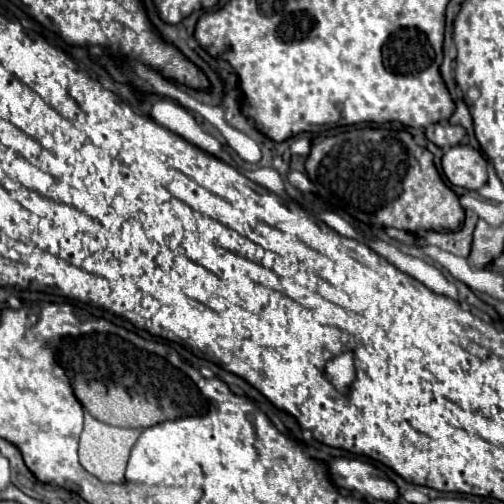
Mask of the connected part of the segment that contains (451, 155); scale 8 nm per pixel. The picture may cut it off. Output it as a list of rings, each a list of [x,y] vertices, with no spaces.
[[[470,145],[450,147],[442,157],[442,171],[452,185],[480,189],[488,181],[488,161]]]

